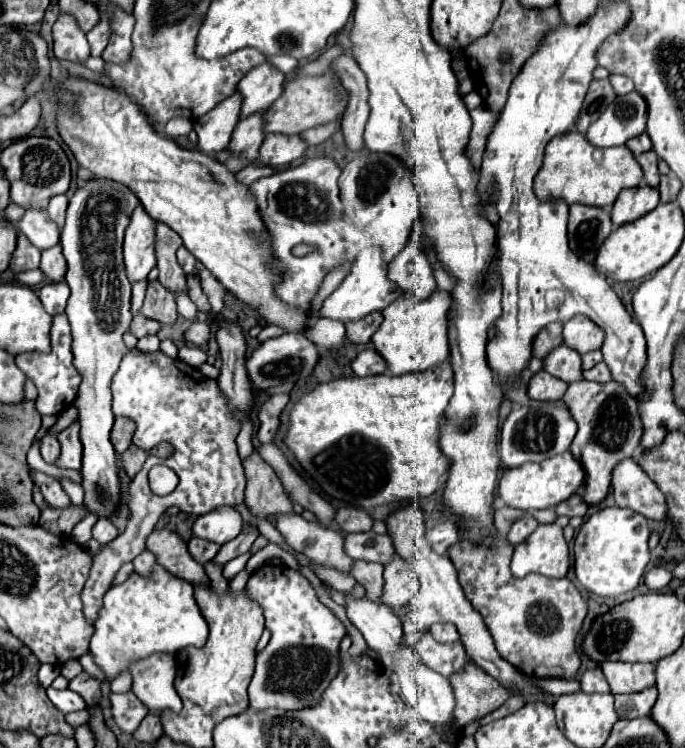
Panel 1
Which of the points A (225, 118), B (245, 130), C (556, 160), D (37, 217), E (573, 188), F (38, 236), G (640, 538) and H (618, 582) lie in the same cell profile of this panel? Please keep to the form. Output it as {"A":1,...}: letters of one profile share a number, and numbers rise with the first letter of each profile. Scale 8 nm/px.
{"A":1,"B":2,"C":3,"D":4,"E":3,"F":4,"G":5,"H":5}

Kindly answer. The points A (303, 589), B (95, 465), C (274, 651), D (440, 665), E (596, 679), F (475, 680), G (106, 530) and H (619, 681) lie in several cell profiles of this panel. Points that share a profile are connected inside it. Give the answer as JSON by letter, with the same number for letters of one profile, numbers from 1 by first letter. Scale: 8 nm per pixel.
{"A":1,"B":2,"C":1,"D":3,"E":4,"F":5,"G":6,"H":7}

